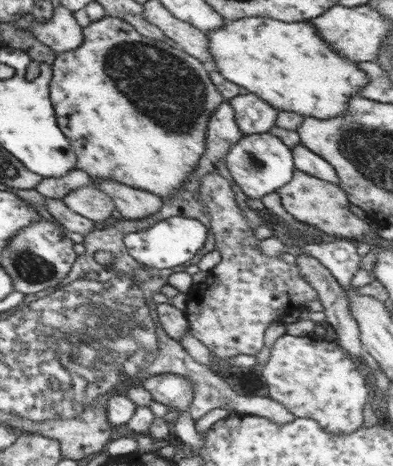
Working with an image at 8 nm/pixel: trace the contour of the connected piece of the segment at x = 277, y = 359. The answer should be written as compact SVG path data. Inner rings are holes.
M285 334L271 347L267 364L262 368L270 399L277 401L297 418L313 419L329 434L349 434L363 425L365 404L372 400L362 365L338 347L335 342L313 341L309 337Z

